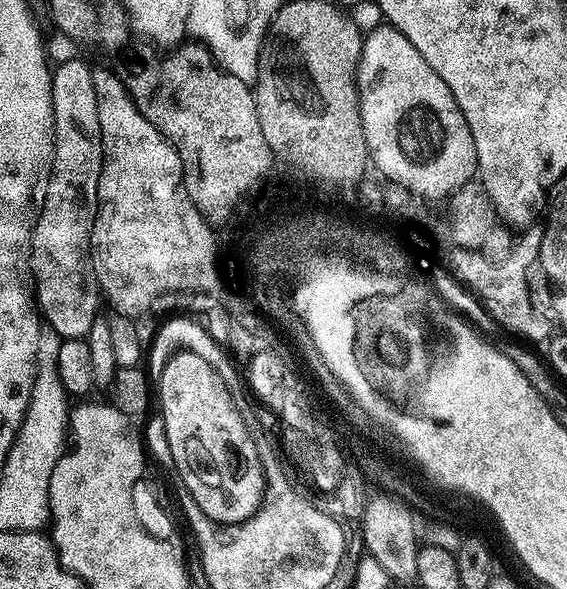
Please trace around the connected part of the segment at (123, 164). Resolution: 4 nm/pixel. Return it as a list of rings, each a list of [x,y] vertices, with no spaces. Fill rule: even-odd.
[[[101,65],[93,70],[94,93],[98,97],[98,126],[102,128],[102,145],[104,146],[104,164],[98,181],[98,201],[96,219],[92,222],[92,237],[90,243],[90,258],[92,271],[96,275],[103,298],[113,307],[120,317],[137,317],[159,295],[167,291],[190,293],[190,279],[192,279],[192,293],[196,293],[196,255],[198,247],[206,249],[206,241],[202,233],[210,233],[213,228],[209,220],[194,205],[184,188],[184,166],[178,153],[165,141],[162,133],[134,105],[126,85],[111,69]]]

